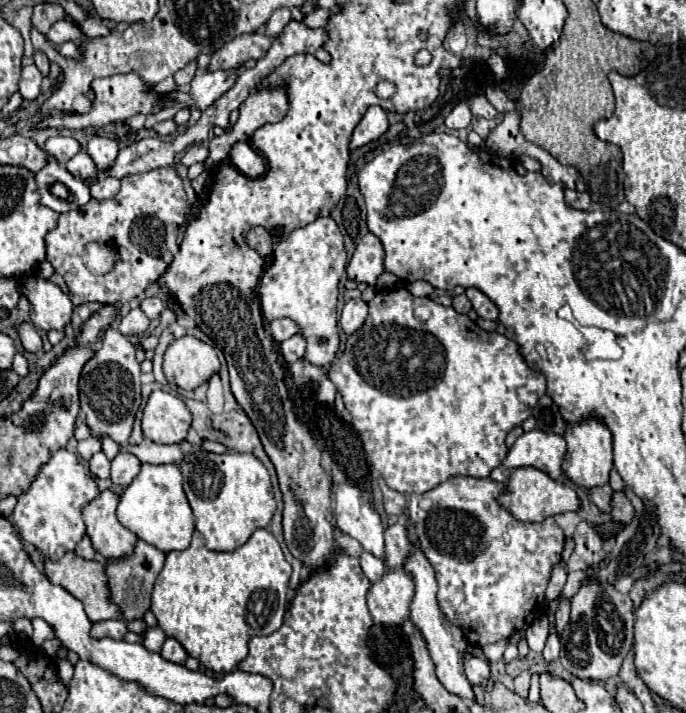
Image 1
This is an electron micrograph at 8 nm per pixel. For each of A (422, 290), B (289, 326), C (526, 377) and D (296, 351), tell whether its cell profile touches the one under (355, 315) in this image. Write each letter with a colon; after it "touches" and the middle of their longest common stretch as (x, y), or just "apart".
A: apart
B: apart
C: touches (362, 323)
D: apart

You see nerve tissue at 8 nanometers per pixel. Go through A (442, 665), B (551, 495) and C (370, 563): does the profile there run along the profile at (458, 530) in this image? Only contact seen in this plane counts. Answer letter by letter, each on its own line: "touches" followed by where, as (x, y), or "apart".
A: touches (435, 579)
B: touches (513, 514)
C: apart

